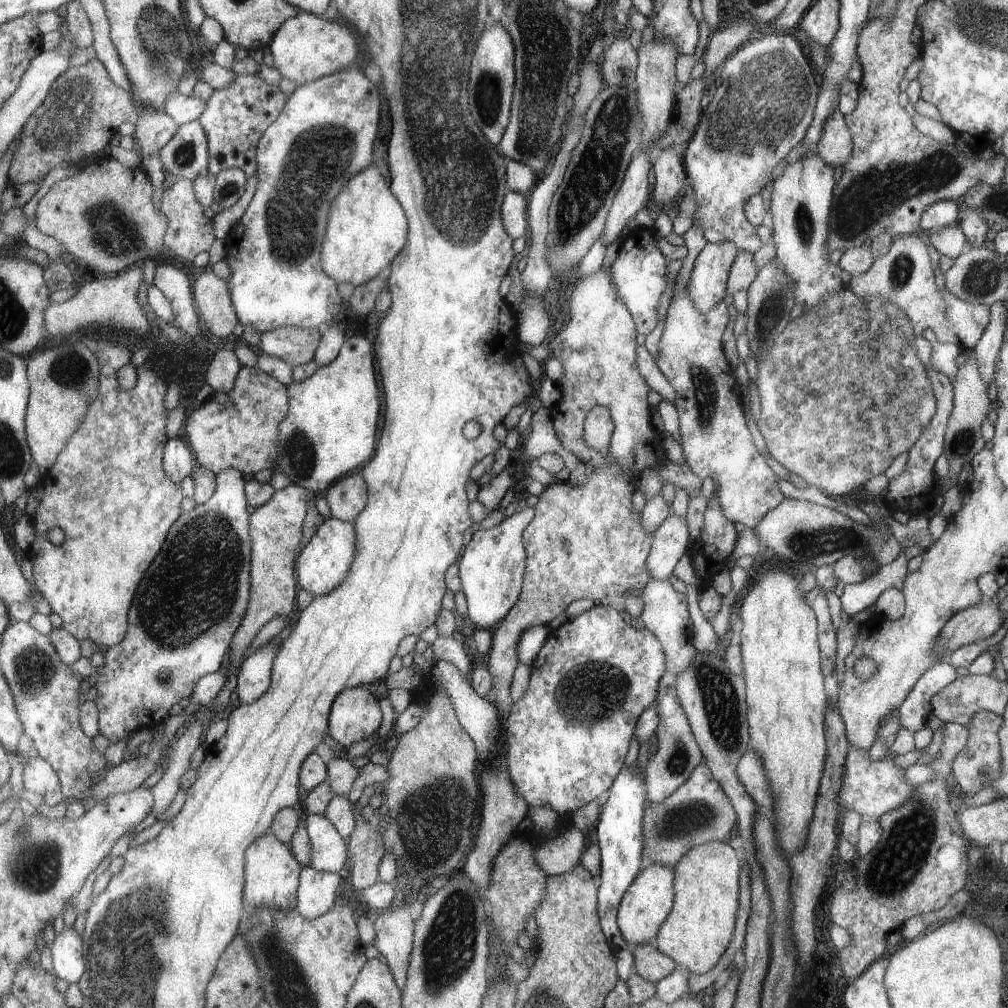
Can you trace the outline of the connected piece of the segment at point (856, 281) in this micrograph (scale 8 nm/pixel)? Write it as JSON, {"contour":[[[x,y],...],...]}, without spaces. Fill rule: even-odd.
{"contour":[[[914,235],[893,238],[887,252],[863,274],[852,276],[847,288],[860,297],[877,297],[898,306],[913,326],[913,345],[924,365],[929,364],[935,343],[953,343],[961,352],[973,349],[990,322],[990,307],[960,301],[945,286],[943,290],[935,288],[927,246]]]}

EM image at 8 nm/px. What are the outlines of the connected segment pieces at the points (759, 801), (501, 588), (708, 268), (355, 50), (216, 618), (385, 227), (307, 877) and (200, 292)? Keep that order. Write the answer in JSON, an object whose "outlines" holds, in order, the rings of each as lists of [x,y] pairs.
{"outlines":[[[[747,751],[742,754],[737,764],[737,775],[751,800],[759,807],[772,810],[772,792],[761,759],[755,752]]],[[[525,507],[496,527],[474,532],[459,562],[463,590],[468,598],[468,616],[477,629],[491,628],[510,613],[523,592],[528,554],[524,534],[534,521],[535,507]]],[[[732,242],[705,243],[695,257],[686,290],[700,313],[707,313],[725,296],[726,282],[738,251]]],[[[301,11],[279,29],[271,42],[273,66],[297,86],[352,68],[359,56],[359,41],[353,36],[355,31],[352,24],[343,26],[331,19],[323,20],[315,13]]],[[[229,468],[220,473],[217,480],[216,493],[207,502],[197,504],[193,510],[185,511],[182,517],[171,527],[170,533],[167,535],[167,542],[163,544],[163,552],[155,560],[155,566],[151,566],[151,570],[147,570],[147,578],[143,578],[143,586],[139,586],[139,594],[135,596],[135,602],[131,605],[130,630],[125,640],[103,650],[106,662],[103,668],[97,671],[93,682],[97,688],[96,703],[100,708],[100,734],[108,740],[109,744],[131,736],[138,729],[155,730],[170,717],[171,706],[190,701],[195,685],[204,676],[218,671],[222,667],[227,654],[230,652],[235,633],[238,632],[242,620],[246,617],[252,597],[253,538],[250,531],[250,514],[247,512],[248,498],[245,496],[245,476],[240,470]]],[[[370,166],[363,174],[357,174],[335,200],[331,226],[327,228],[323,244],[323,270],[339,283],[348,282],[354,287],[365,285],[406,248],[409,234],[410,224],[403,206],[393,196],[377,166]]],[[[305,867],[298,888],[297,912],[310,921],[327,914],[338,902],[335,898],[338,898],[342,883],[338,873]]],[[[205,269],[194,283],[194,295],[196,296],[198,312],[203,316],[210,332],[221,338],[231,336],[235,326],[241,322],[231,296],[229,283]]]]}

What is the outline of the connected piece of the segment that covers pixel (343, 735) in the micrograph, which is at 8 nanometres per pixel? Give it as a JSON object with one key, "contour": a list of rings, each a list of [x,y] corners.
{"contour":[[[362,686],[345,689],[330,712],[330,734],[345,748],[375,736],[383,724],[379,700]]]}

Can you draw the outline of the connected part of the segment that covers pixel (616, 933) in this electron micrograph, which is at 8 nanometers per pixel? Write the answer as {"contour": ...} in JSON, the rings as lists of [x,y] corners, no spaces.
{"contour":[[[633,766],[619,769],[618,776],[614,778],[606,792],[602,814],[599,817],[598,825],[595,826],[597,844],[600,848],[600,873],[597,876],[598,919],[606,941],[610,945],[611,954],[614,954],[618,979],[624,983],[630,978],[631,970],[634,969],[633,949],[622,937],[617,923],[617,912],[626,890],[642,869],[642,816],[645,810],[646,789],[641,776],[635,774],[633,769],[635,769]]]}

